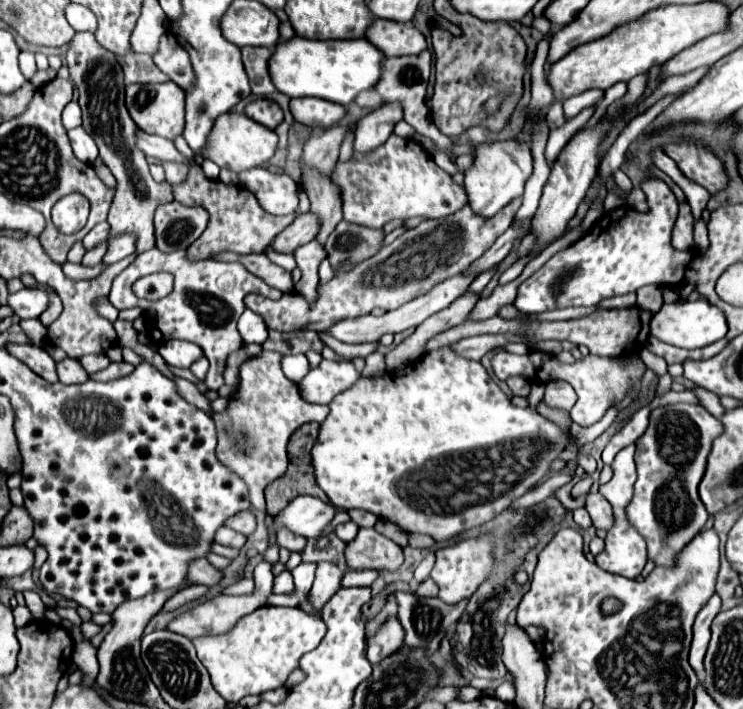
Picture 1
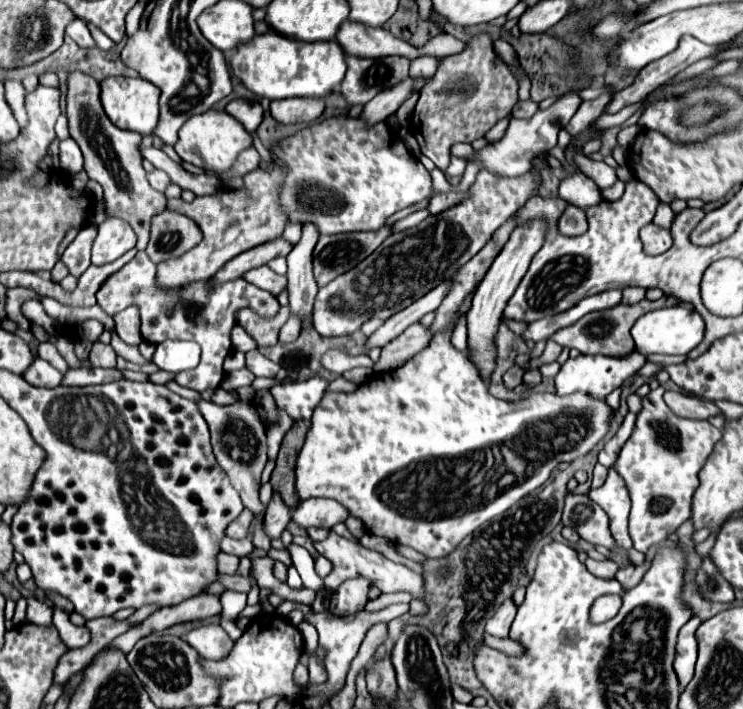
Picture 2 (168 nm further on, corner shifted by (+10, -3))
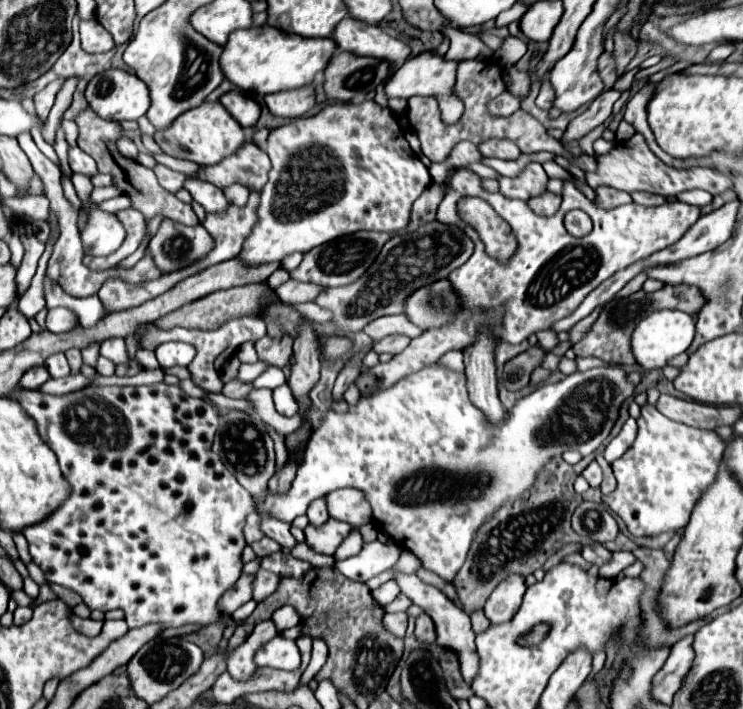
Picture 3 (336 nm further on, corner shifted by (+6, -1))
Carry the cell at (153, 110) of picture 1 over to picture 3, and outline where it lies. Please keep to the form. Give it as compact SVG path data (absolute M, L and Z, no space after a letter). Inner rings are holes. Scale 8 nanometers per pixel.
M126 70L96 74L84 92L90 108L104 120L138 120L150 108L146 84Z

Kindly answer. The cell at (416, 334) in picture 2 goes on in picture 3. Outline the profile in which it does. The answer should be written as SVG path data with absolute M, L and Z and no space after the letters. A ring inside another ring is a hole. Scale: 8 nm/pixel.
M386 336L386 338L378 340L378 342L374 342L372 350L378 352L378 354L382 354L382 352L398 354L408 346L408 342L410 342L410 338L406 338L406 336Z

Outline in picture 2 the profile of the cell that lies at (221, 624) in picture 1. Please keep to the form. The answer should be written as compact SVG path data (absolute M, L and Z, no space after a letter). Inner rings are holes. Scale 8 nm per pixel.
M202 624L202 626L192 628L190 632L186 632L182 638L200 656L210 658L210 660L224 658L232 648L232 640L230 640L230 636L224 632L224 628L220 624Z

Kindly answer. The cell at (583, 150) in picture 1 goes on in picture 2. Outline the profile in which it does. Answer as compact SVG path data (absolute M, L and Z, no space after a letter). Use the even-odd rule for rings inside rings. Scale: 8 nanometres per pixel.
M534 218L534 220L528 220L522 226L514 228L510 240L502 248L502 252L496 256L496 260L492 262L490 270L486 272L484 280L480 282L480 286L478 286L478 290L474 294L472 308L466 314L466 318L468 318L468 352L470 352L470 360L478 366L478 370L480 370L484 380L494 370L494 358L496 358L494 334L498 330L502 310L504 310L506 302L510 300L510 296L514 294L516 286L520 284L522 276L526 274L534 254L542 248L542 244L546 240L546 232L548 232L548 224L546 224L544 218Z

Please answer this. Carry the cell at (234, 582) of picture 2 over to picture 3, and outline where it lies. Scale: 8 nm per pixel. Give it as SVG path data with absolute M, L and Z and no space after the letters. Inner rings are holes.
M258 570L254 580L254 600L262 602L264 598L268 598L278 588L278 582L280 582L280 576L266 570Z

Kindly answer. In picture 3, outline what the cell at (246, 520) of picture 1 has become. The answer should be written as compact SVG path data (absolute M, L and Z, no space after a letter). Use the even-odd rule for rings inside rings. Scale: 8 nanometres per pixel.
M252 512L252 514L248 516L248 520L246 520L244 536L246 536L246 542L248 542L248 544L250 544L250 542L256 542L258 538L264 538L264 536L266 536L266 534L262 534L258 522L260 522L260 516L258 516L256 512Z

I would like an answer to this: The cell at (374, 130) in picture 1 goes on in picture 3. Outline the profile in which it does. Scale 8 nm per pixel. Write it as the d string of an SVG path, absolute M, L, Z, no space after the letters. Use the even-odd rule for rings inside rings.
M422 52L414 58L408 58L402 68L388 80L386 84L386 96L388 98L412 98L412 96L434 96L438 98L440 118L448 124L456 124L464 112L462 100L454 94L454 82L456 82L456 68L458 60L446 60L444 56L436 52Z

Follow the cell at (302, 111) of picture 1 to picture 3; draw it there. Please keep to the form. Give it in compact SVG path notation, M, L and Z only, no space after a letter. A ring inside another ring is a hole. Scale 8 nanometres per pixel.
M302 86L302 90L284 90L264 96L268 110L282 118L300 118L314 106L314 88Z

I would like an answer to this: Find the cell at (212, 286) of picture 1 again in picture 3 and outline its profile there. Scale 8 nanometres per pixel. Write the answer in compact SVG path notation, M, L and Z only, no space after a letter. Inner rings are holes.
M242 316L242 318L234 318L230 322L226 322L222 328L218 330L188 330L188 328L174 328L174 330L158 330L152 324L144 326L146 334L144 334L144 346L148 350L154 350L158 344L168 342L168 340L178 340L178 342L186 342L192 344L196 348L196 356L190 364L190 372L192 372L192 380L206 388L208 392L220 392L222 390L221 372L224 362L234 356L236 348L248 340L256 342L258 338L266 336L266 326L260 318L250 318L250 316Z

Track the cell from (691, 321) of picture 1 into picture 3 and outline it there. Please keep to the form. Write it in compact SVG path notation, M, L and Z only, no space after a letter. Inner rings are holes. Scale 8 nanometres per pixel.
M658 310L650 316L642 318L632 332L630 346L636 348L636 364L650 370L650 368L664 368L670 358L688 350L694 338L694 320L686 312L680 310Z

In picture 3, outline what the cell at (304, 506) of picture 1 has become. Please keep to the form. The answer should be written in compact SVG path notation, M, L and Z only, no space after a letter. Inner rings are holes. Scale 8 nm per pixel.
M354 488L334 490L326 496L326 500L328 500L328 514L336 520L348 522L354 528L372 522L370 504L366 502L366 496L360 490Z

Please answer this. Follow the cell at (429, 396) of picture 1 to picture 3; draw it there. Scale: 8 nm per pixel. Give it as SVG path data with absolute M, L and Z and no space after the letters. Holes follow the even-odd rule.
M432 364L370 398L360 398L346 414L328 412L322 426L310 436L304 464L298 468L290 490L286 494L274 494L268 488L262 500L254 498L256 512L290 524L296 516L306 514L306 508L314 498L338 488L358 488L366 492L378 526L402 548L414 552L424 570L452 582L466 560L476 530L486 518L502 504L528 490L536 472L550 458L562 456L566 450L578 450L582 456L594 452L610 434L622 402L634 394L634 388L636 386L628 382L626 372L614 364L574 372L556 384L538 386L532 394L518 400L502 426L494 428L486 424L484 414L468 400L466 376Z

